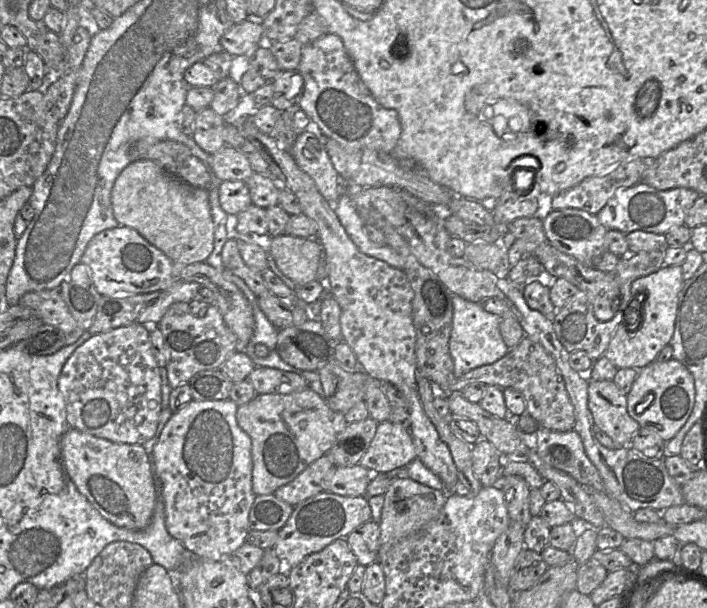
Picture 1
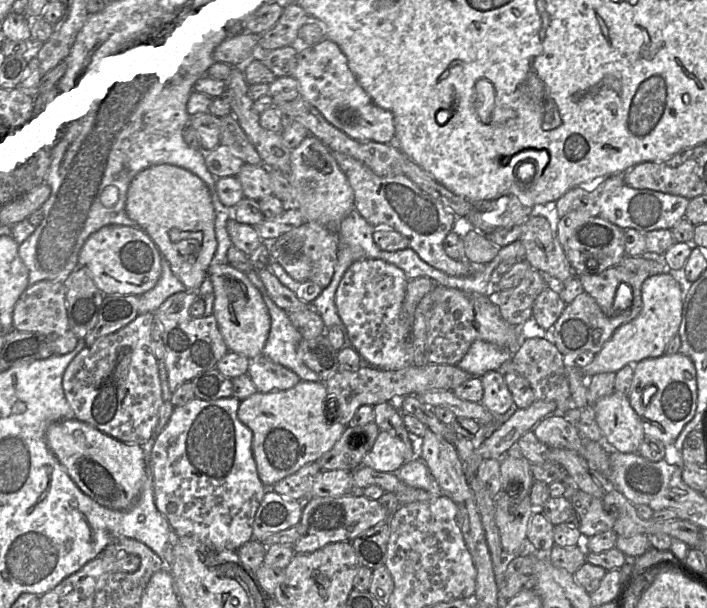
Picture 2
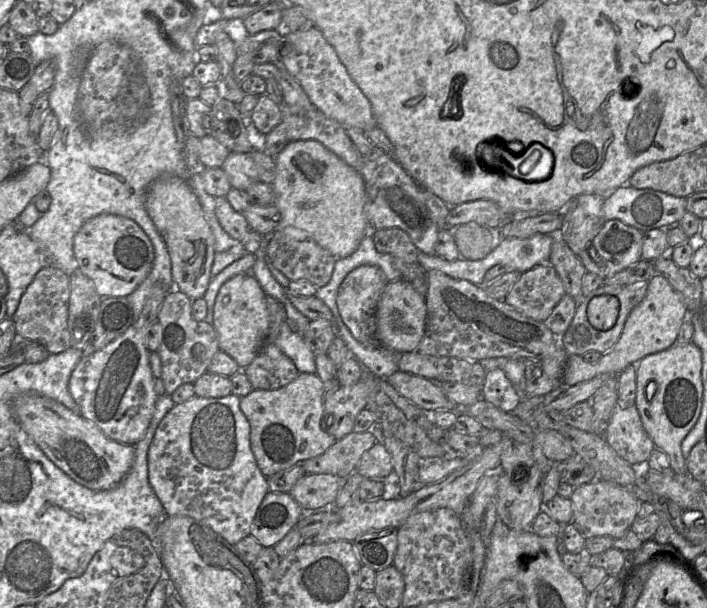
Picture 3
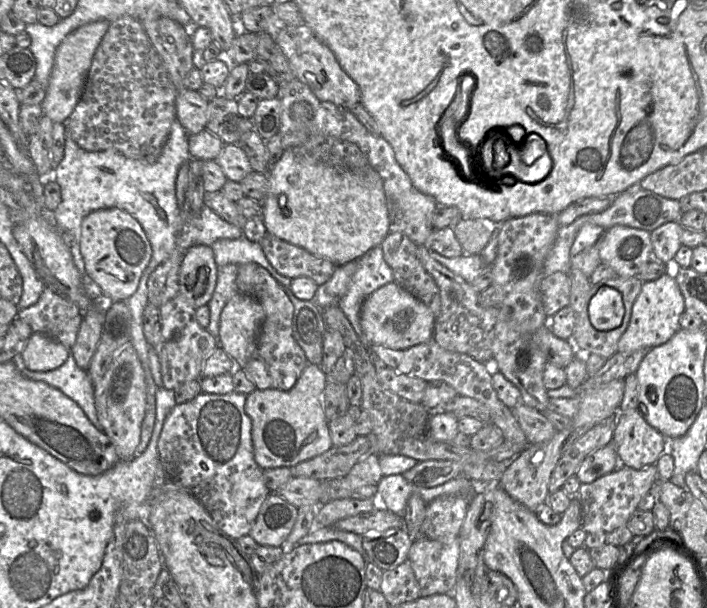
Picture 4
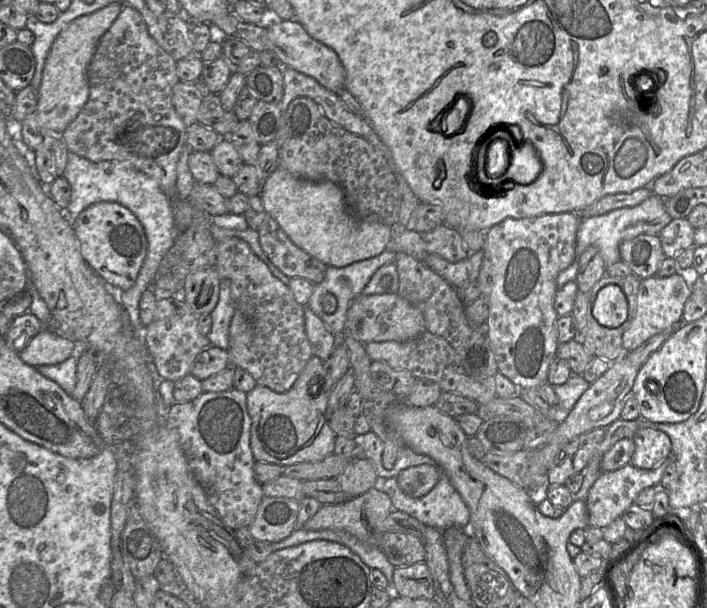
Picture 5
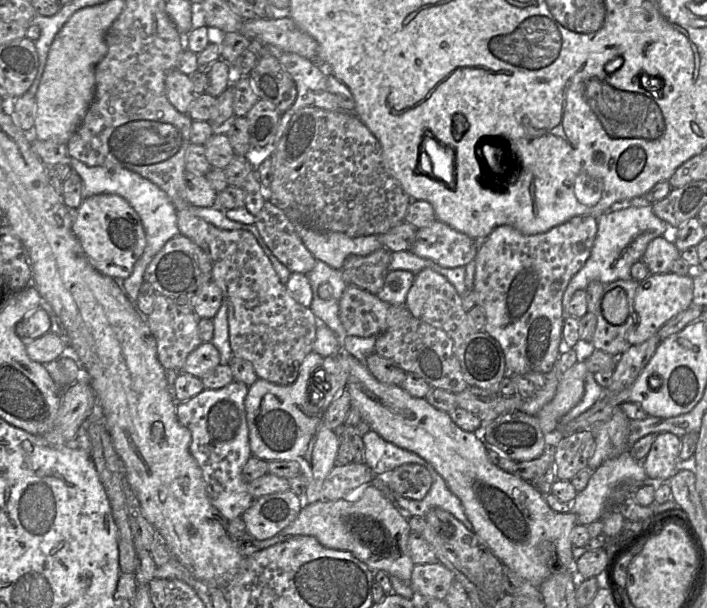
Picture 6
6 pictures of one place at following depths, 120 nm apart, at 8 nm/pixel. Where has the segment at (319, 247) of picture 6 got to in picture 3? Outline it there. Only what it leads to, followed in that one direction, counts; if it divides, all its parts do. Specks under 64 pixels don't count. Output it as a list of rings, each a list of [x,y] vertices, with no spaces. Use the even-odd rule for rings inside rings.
[[[316,140],[290,142],[275,158],[275,164],[276,177],[271,185],[275,193],[274,205],[281,213],[280,223],[275,230],[295,227],[330,252],[336,260],[354,253],[361,240],[370,234],[369,223],[364,213],[366,191],[361,174]]]

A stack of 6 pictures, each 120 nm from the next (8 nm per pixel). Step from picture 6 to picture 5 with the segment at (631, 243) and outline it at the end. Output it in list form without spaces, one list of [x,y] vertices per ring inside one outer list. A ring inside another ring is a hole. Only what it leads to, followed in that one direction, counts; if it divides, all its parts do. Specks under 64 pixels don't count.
[[[655,194],[636,206],[615,209],[602,215],[582,217],[577,231],[575,259],[569,267],[558,275],[556,280],[558,289],[569,281],[575,281],[579,267],[579,257],[587,247],[597,248],[605,265],[610,266],[621,260],[620,245],[622,242],[641,234],[658,235],[671,221],[672,217],[665,209],[664,199]]]

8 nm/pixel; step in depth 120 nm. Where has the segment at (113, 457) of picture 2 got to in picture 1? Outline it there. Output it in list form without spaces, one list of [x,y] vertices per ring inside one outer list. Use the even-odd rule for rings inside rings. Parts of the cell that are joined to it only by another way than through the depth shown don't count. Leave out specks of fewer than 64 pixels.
[[[68,428],[60,439],[60,449],[70,479],[103,518],[130,530],[142,530],[149,525],[154,514],[156,490],[143,445],[115,443]]]

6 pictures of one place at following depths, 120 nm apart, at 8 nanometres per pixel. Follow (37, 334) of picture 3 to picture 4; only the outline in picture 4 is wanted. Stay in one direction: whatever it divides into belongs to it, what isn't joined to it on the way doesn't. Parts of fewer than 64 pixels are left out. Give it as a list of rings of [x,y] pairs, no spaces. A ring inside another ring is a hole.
[[[45,287],[39,300],[18,313],[33,333],[53,338],[70,349],[76,341],[83,313],[69,299]]]

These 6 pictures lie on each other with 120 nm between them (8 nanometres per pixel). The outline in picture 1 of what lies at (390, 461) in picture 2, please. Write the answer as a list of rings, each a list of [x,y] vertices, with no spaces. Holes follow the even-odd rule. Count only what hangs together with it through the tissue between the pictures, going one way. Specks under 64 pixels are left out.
[[[391,422],[378,423],[375,436],[360,460],[360,465],[373,474],[403,470],[417,458],[409,430]]]

